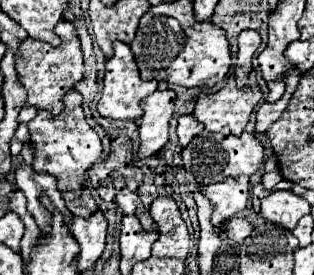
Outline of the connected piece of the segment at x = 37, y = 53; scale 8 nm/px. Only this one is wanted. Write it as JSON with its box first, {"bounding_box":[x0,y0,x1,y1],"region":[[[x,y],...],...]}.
{"bounding_box":[16,20,84,114],"region":[[[62,20],[56,26],[56,34],[60,36],[62,44],[58,48],[52,48],[46,42],[40,40],[32,40],[26,38],[16,52],[16,72],[18,72],[18,80],[20,84],[26,88],[26,102],[24,106],[34,106],[38,110],[48,110],[50,114],[58,114],[64,108],[64,94],[68,90],[72,90],[84,76],[84,58],[82,58],[82,50],[80,50],[80,40],[76,34],[76,28]]]}

